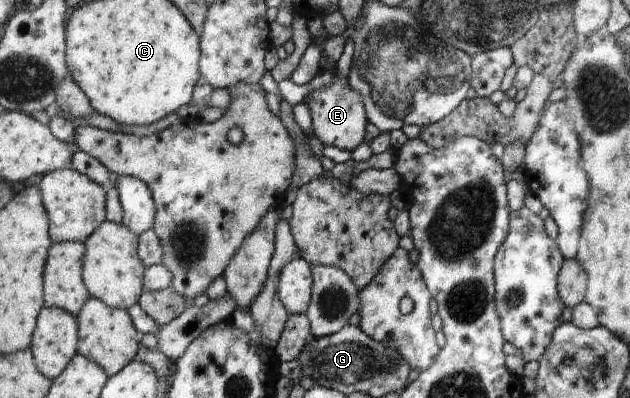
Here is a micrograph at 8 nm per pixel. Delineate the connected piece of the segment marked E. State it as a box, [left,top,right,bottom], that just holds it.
[307,72,369,153]

